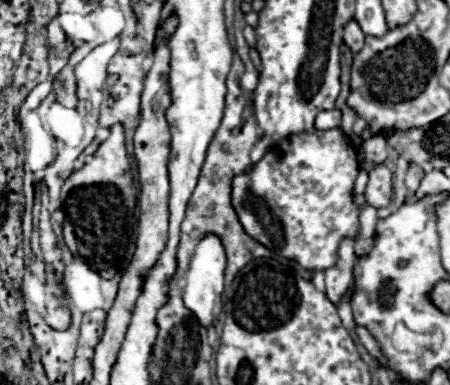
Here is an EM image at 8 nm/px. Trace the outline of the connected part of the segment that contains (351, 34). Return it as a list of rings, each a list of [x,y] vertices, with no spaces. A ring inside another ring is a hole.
[[[351,20],[351,22],[345,26],[345,36],[343,36],[343,40],[345,40],[345,44],[349,46],[349,50],[351,50],[353,54],[357,54],[357,52],[363,48],[363,44],[365,44],[365,34],[361,32],[361,28],[359,28],[359,24],[357,24],[355,20]]]

